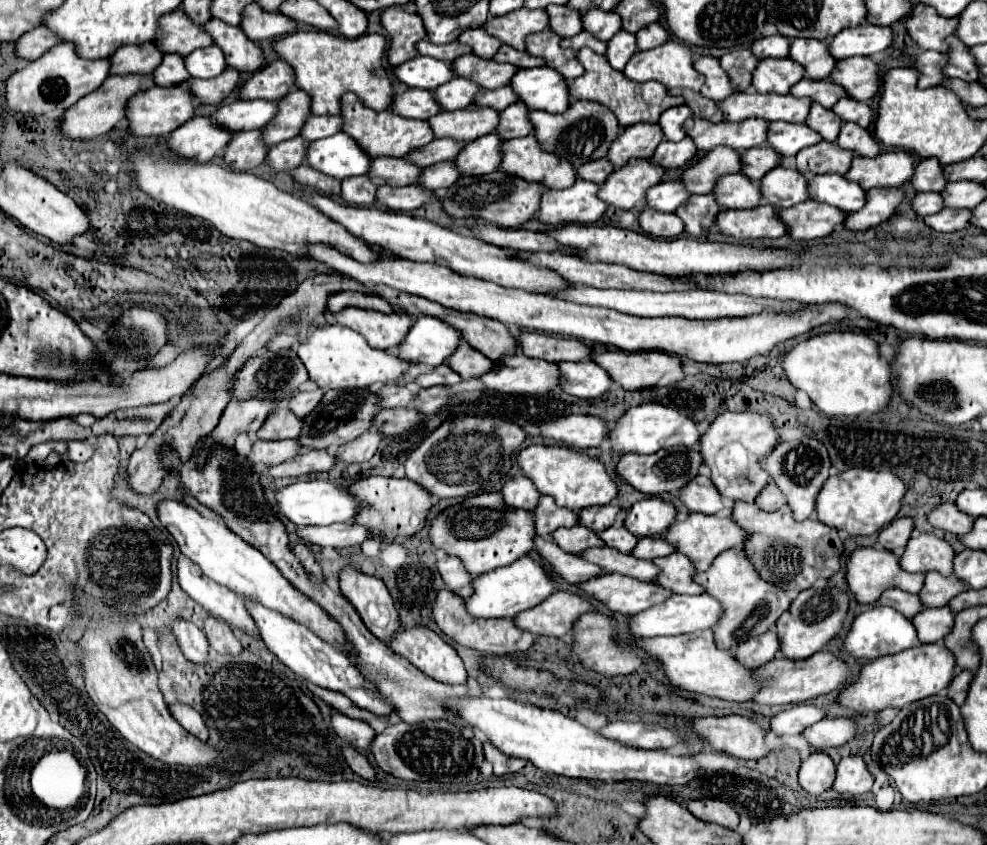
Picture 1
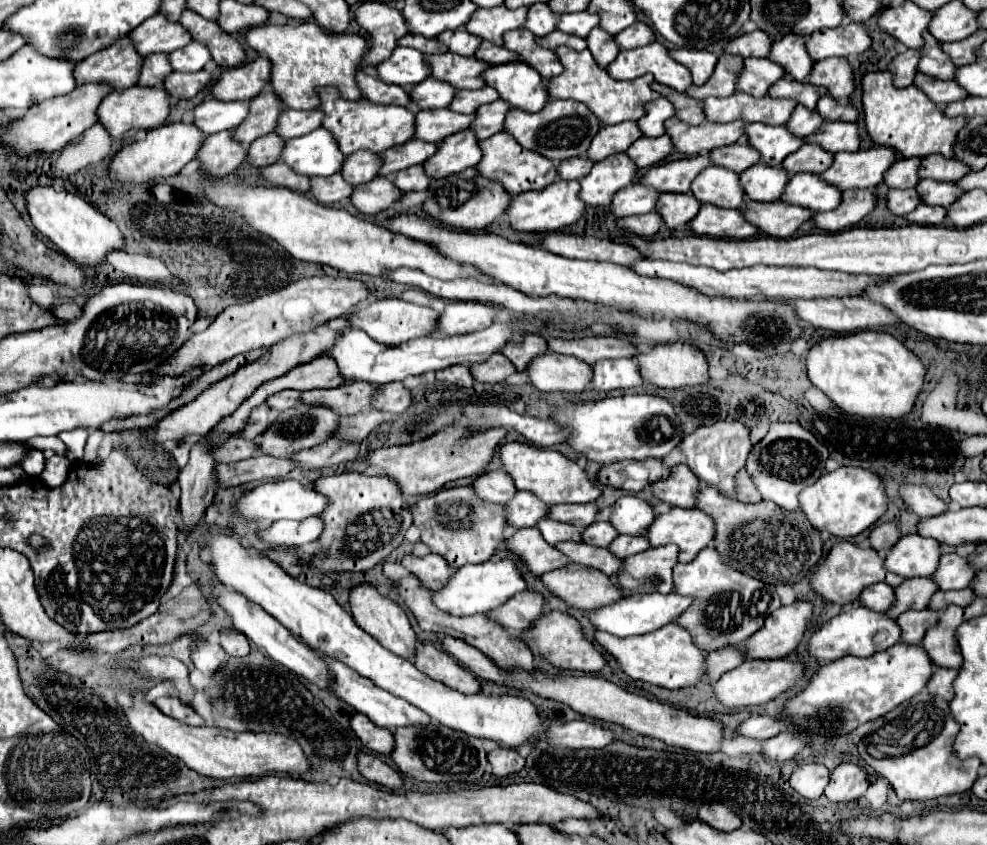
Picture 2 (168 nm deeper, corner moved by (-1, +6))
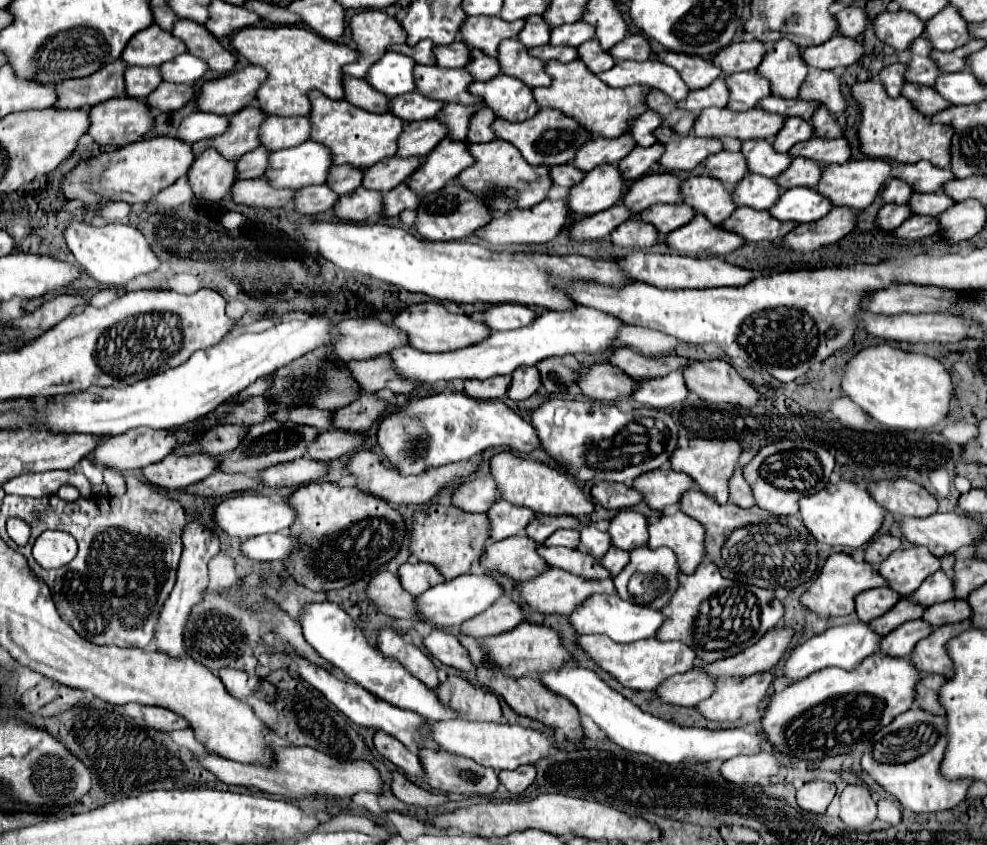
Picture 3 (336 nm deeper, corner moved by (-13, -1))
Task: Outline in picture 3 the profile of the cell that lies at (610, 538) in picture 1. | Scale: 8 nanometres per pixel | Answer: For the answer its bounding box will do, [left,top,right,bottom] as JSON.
[578,525,612,557]

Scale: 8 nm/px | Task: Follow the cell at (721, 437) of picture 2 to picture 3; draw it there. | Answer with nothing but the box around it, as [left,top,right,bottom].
[670,439,744,505]

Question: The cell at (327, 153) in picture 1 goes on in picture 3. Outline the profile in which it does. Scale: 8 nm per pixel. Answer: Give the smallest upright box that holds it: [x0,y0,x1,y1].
[266,141,332,189]

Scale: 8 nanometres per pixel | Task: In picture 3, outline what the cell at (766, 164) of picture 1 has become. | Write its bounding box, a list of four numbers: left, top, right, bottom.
[706,151,748,185]

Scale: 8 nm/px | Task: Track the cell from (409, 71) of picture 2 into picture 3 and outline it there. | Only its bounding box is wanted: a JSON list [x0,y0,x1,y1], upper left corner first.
[366,51,416,97]

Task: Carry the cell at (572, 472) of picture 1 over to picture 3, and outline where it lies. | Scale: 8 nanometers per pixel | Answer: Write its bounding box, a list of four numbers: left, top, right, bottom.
[490,451,594,515]

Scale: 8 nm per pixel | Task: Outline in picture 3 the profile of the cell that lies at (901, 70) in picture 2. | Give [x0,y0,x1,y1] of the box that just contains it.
[880,63,906,97]

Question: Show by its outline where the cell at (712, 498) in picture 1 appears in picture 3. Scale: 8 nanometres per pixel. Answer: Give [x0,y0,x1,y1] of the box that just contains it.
[632,467,696,511]

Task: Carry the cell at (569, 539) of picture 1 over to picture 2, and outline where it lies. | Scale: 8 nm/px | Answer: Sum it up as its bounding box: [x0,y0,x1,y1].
[536,518,582,544]

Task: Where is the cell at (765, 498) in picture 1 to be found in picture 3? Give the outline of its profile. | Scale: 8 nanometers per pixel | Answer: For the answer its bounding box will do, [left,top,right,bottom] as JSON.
[730,469,756,507]

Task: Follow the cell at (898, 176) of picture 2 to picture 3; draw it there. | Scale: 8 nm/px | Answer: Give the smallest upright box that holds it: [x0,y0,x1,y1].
[882,177,912,203]

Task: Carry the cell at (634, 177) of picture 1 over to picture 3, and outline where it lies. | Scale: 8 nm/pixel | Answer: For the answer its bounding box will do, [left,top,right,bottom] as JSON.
[570,165,624,215]

